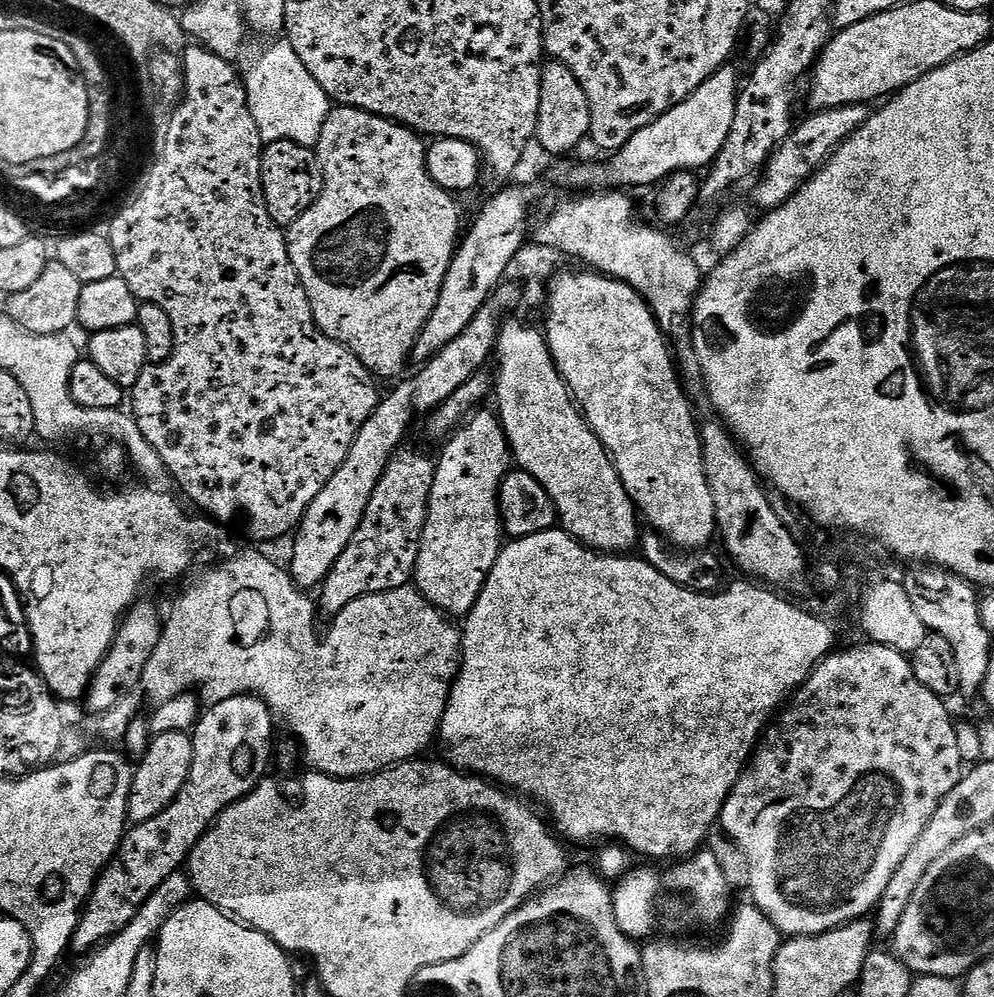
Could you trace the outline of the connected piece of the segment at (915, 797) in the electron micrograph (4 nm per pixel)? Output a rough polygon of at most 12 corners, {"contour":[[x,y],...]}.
{"contour":[[829,652],[719,827],[788,938],[871,913],[962,775],[905,653]]}

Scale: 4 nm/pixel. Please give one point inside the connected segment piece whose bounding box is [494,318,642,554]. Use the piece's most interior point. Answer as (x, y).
(547, 434)

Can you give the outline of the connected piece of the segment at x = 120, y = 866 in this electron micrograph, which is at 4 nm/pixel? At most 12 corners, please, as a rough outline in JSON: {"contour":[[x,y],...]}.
{"contour":[[255,694],[211,705],[178,798],[125,831],[72,935],[91,953],[274,760]]}

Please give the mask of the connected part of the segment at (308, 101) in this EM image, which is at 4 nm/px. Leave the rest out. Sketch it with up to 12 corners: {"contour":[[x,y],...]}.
{"contour":[[287,39],[242,79],[267,143],[315,149],[328,95]]}

